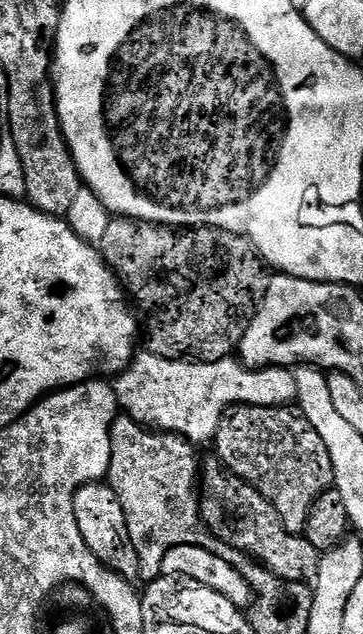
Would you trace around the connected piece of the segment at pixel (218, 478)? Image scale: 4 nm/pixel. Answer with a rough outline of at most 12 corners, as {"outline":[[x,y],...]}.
{"outline":[[217,456],[200,465],[202,521],[285,581],[320,550]]}

